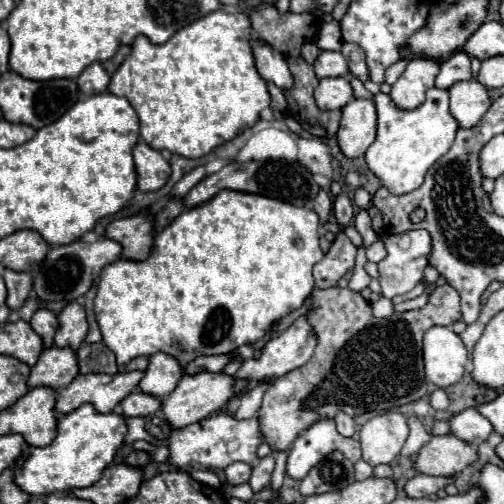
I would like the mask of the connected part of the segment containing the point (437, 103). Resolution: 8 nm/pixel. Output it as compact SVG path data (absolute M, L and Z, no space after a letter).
M430 88L424 104L416 110L396 108L392 98L382 92L374 96L374 104L378 112L378 136L368 148L364 160L384 188L392 194L408 194L424 182L428 168L444 156L454 142L458 122L448 114L448 92Z

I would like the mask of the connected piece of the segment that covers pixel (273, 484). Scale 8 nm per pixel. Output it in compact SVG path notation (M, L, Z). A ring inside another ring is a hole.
M286 452L284 454L274 454L274 458L276 458L276 468L274 468L274 472L272 472L272 480L270 480L270 488L274 490L274 492L278 492L280 490L280 486L282 486L282 482L284 482L284 476L286 476Z

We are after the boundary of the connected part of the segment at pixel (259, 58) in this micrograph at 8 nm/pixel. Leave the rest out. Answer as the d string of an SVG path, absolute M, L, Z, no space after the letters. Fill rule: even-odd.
M256 38L250 44L252 44L252 52L256 58L256 68L258 68L260 76L266 82L276 84L280 90L290 90L292 72L288 70L286 58L282 54L276 54L276 50L272 50L272 46L260 46L260 42L256 42Z

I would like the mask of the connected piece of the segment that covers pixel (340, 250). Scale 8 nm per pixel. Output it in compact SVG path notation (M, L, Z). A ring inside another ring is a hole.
M344 232L336 236L332 242L328 254L314 266L314 282L316 288L332 288L338 284L338 280L354 268L356 258L356 246L348 240Z

